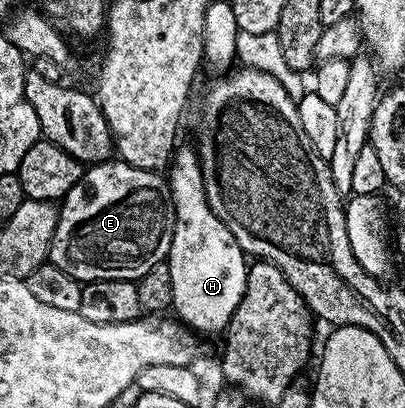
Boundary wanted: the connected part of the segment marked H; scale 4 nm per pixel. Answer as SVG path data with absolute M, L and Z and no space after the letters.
M192 147L183 148L174 155L167 176L176 208L173 241L167 257L173 295L171 308L177 311L176 319L194 333L220 333L228 329L229 319L243 298L247 256L225 223L209 209L196 151Z

